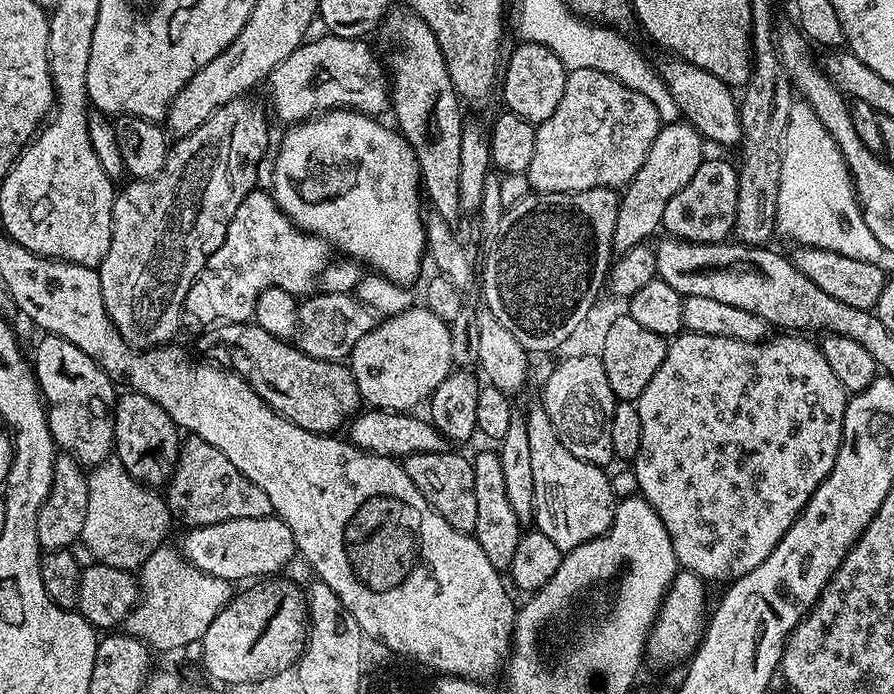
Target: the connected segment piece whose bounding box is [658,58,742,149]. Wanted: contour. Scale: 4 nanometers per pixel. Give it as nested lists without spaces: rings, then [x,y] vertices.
[[[668,58],[664,65],[659,65],[658,71],[680,108],[683,119],[691,124],[705,141],[713,140],[724,148],[733,147],[732,149],[741,143],[740,105],[737,97],[732,97],[733,89],[730,85],[714,78],[714,74],[679,58]]]

